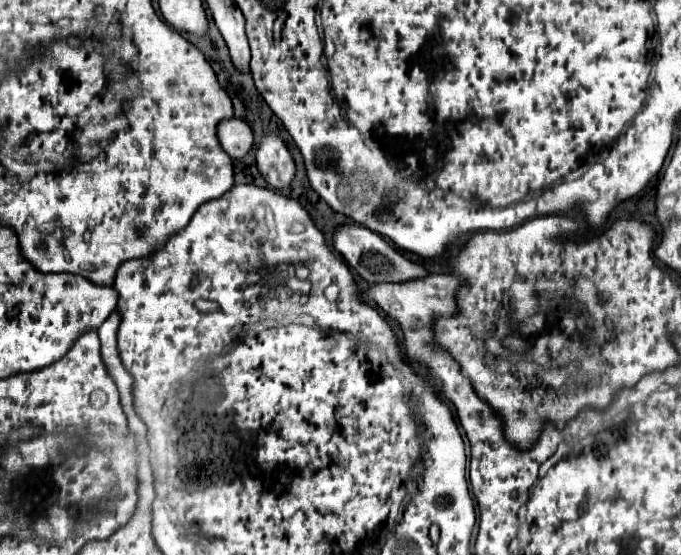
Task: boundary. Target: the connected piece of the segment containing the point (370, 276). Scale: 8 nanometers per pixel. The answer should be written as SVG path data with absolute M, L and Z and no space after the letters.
M356 223L338 225L332 233L332 245L348 261L348 265L352 269L356 269L358 275L368 283L382 283L382 281L402 283L402 281L410 281L410 279L418 279L418 277L426 275L424 267L408 261L390 243L386 243L378 233L374 233L362 225L356 225Z

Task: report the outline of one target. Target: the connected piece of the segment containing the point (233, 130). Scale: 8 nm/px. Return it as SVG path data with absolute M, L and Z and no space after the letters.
M230 117L218 123L218 141L230 157L244 157L252 149L252 129L246 121Z

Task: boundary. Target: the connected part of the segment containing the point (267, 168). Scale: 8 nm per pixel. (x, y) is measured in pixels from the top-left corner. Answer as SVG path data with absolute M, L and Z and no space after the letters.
M266 133L256 147L256 165L274 189L284 189L294 177L294 159L278 135Z

